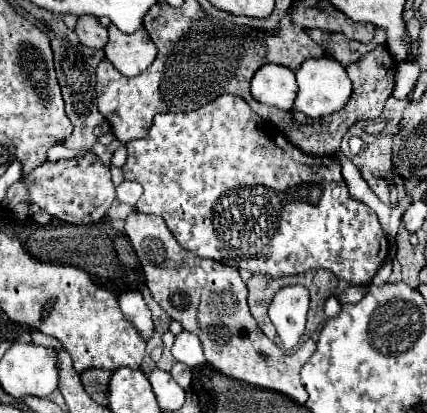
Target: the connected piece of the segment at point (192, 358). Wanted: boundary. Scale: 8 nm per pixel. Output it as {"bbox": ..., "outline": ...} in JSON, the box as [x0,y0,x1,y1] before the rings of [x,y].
{"bbox":[170,331,204,367],"outline":[[[182,331],[180,335],[176,335],[174,339],[174,345],[170,349],[172,357],[180,363],[186,363],[190,367],[196,367],[196,365],[204,365],[204,355],[202,355],[202,345],[200,345],[200,339],[188,331]]]}

